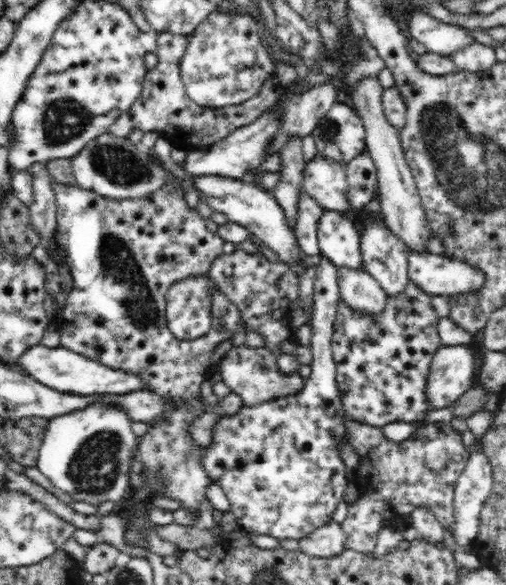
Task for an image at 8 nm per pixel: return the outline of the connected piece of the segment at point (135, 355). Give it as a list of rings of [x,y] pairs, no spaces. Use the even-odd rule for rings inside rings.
[[[54,180],[51,182],[51,187],[53,187],[53,191],[55,191],[57,206],[56,221],[58,225],[56,226],[56,238],[63,250],[65,261],[70,268],[70,274],[73,278],[73,287],[67,296],[62,311],[59,311],[59,318],[61,321],[59,346],[63,346],[77,354],[91,358],[98,363],[113,369],[137,373],[137,375],[141,375],[141,379],[145,381],[145,389],[147,389],[147,391],[153,391],[154,394],[166,398],[168,410],[164,415],[164,418],[160,418],[160,422],[153,427],[149,427],[148,425],[147,433],[139,440],[140,444],[137,449],[136,469],[139,472],[157,475],[159,479],[163,479],[163,488],[160,490],[162,496],[181,502],[182,508],[187,512],[199,514],[201,500],[206,497],[206,488],[213,484],[213,479],[211,479],[211,477],[207,475],[207,471],[203,471],[203,467],[201,467],[201,457],[199,457],[199,453],[201,452],[200,446],[191,439],[191,435],[189,435],[189,426],[197,420],[197,417],[202,416],[209,410],[203,403],[200,390],[203,380],[211,377],[212,371],[215,369],[216,363],[213,360],[215,346],[220,342],[223,342],[223,340],[230,340],[233,334],[237,332],[241,318],[237,306],[235,306],[231,300],[227,300],[227,296],[225,296],[219,288],[212,288],[211,294],[209,294],[210,297],[213,298],[213,300],[211,300],[211,330],[206,335],[192,339],[191,342],[182,342],[175,337],[171,332],[171,329],[167,326],[165,296],[167,289],[171,285],[182,281],[184,278],[197,276],[205,277],[210,266],[213,264],[213,261],[223,254],[224,240],[217,233],[207,229],[207,226],[205,225],[206,220],[199,215],[197,210],[189,208],[184,198],[183,189],[177,188],[174,182],[169,182],[167,186],[163,186],[161,190],[158,190],[155,192],[156,194],[153,194],[147,199],[124,199],[121,201],[111,201],[104,197],[99,197],[96,192],[91,190],[83,190],[76,185],[59,184],[58,182],[54,182]]]

